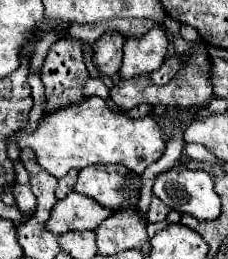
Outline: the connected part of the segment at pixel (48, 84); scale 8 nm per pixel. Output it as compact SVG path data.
M61 37L59 41L55 41L49 47L49 53L45 57L45 63L41 69L41 79L43 79L43 87L45 87L45 107L43 107L45 115L59 111L61 107L81 103L81 99L85 99L83 87L89 79L87 67L83 63L83 43L73 37Z

